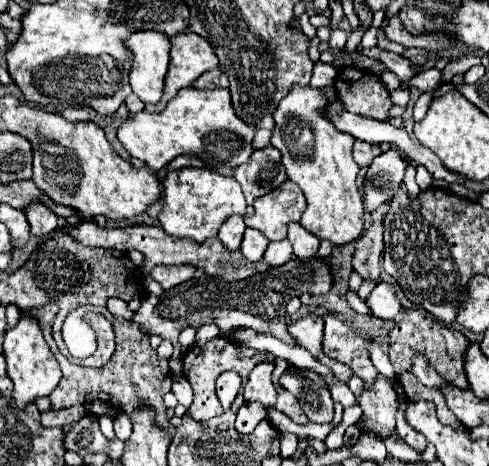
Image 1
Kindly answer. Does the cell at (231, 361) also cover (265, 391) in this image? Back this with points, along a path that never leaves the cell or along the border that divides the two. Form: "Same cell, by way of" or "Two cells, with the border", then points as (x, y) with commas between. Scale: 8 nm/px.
Two cells, with the border (246, 401), (244, 391), (245, 386), (249, 381), (249, 374), (251, 374), (251, 370), (261, 362), (273, 363)

